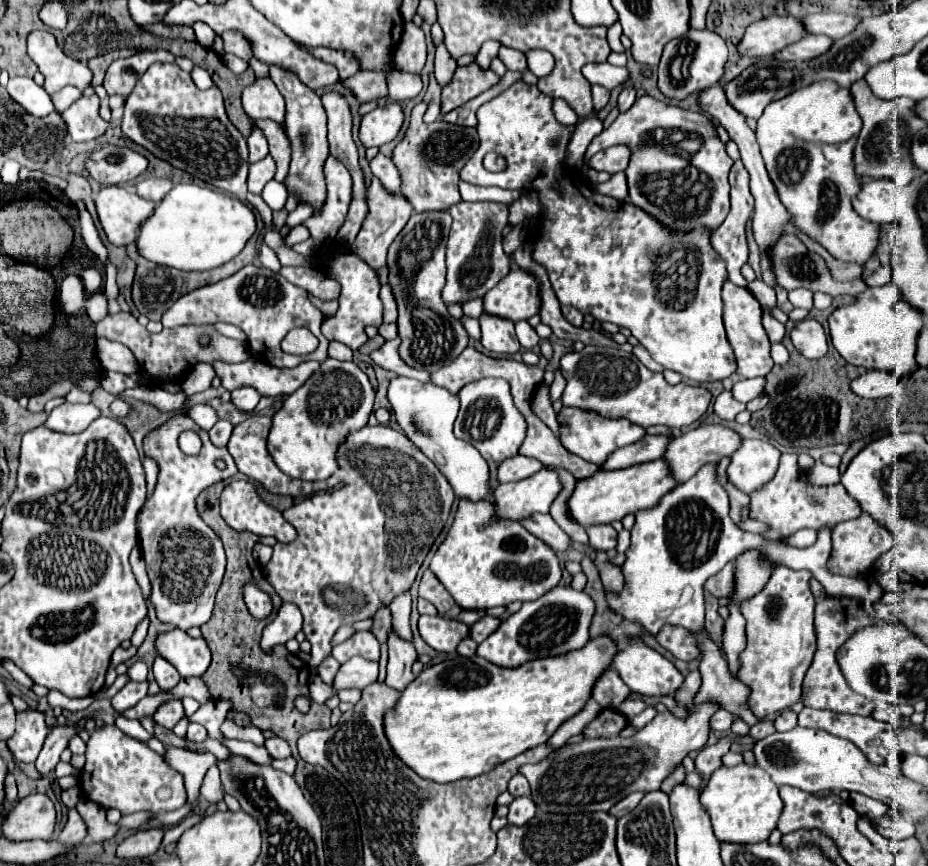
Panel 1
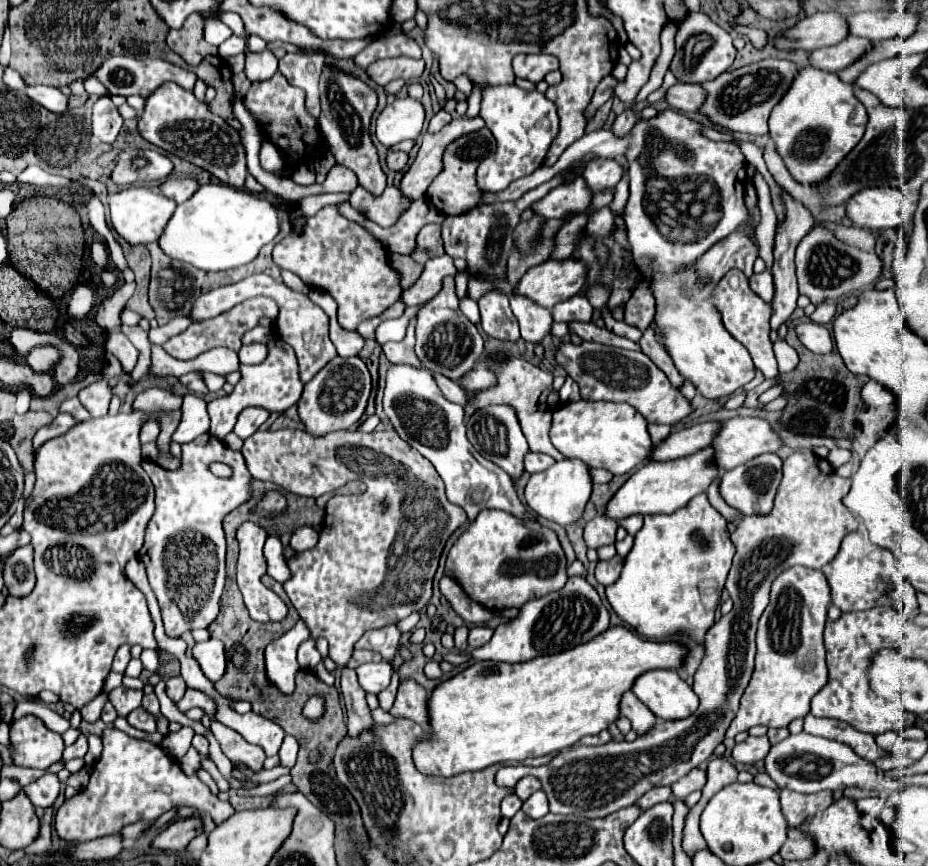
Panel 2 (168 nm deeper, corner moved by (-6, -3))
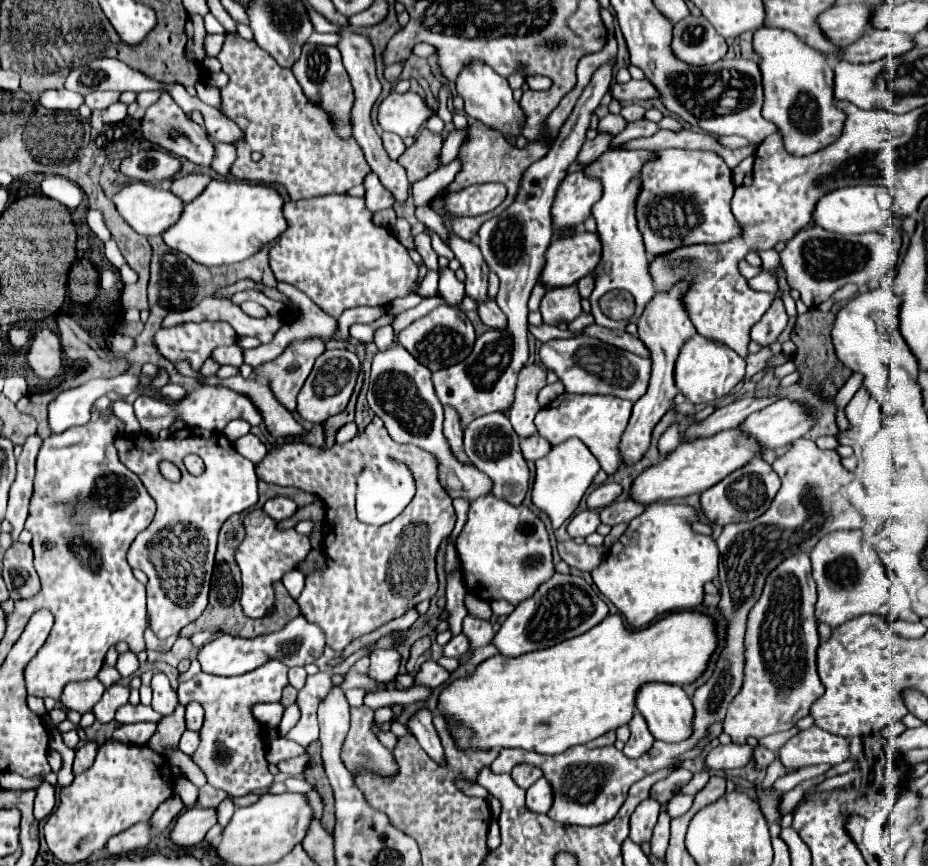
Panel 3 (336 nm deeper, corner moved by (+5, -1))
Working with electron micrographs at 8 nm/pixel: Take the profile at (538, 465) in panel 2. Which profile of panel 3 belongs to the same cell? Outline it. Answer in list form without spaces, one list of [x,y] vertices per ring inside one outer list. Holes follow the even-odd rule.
[[[533,434],[531,438],[521,438],[521,450],[525,460],[539,460],[543,456],[547,456],[547,452],[551,450],[551,444],[547,444],[547,440],[543,440],[543,436]]]

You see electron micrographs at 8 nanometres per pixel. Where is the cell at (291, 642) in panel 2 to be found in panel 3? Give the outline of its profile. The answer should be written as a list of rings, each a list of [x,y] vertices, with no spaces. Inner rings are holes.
[[[271,660],[265,666],[247,672],[243,676],[223,678],[199,672],[187,682],[179,684],[177,696],[184,706],[195,700],[205,708],[205,722],[201,728],[201,744],[193,754],[193,762],[199,764],[207,782],[213,788],[221,788],[231,796],[245,796],[249,792],[265,792],[273,784],[273,774],[267,768],[263,742],[263,726],[253,716],[251,706],[261,702],[279,702],[281,690],[287,686],[287,666],[279,660]]]

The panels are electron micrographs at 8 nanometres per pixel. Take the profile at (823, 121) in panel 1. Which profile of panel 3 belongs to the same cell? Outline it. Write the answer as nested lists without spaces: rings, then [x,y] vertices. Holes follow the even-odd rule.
[[[761,26],[753,34],[753,50],[759,56],[759,70],[763,72],[763,116],[779,126],[787,152],[807,156],[831,144],[845,122],[845,114],[833,102],[833,68],[829,60],[811,46],[797,40],[793,32]]]

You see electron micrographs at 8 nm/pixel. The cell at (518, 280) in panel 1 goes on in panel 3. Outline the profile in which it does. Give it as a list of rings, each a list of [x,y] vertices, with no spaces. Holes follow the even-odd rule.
[[[579,230],[571,236],[553,240],[545,258],[547,264],[543,268],[541,282],[547,288],[577,284],[577,280],[591,274],[601,260],[599,234]]]

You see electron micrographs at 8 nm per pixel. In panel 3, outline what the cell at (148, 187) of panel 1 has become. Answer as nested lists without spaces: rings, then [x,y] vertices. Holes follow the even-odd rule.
[[[207,174],[181,176],[181,178],[175,178],[175,180],[173,180],[171,192],[173,192],[175,196],[179,196],[181,200],[191,202],[191,200],[195,200],[195,198],[207,188],[209,182],[211,182],[211,176],[207,176]]]

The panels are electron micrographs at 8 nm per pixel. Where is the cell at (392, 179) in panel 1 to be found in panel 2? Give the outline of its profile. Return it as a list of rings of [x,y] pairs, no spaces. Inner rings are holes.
[[[390,152],[386,156],[386,164],[394,172],[400,172],[406,166],[406,162],[408,162],[408,154],[406,152]]]

